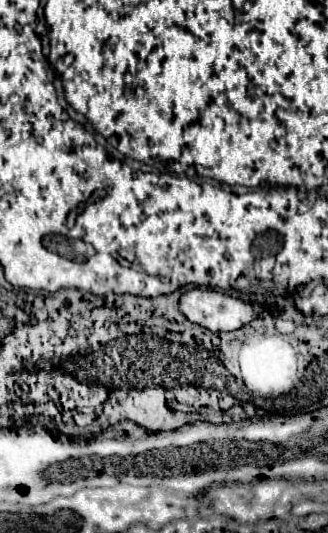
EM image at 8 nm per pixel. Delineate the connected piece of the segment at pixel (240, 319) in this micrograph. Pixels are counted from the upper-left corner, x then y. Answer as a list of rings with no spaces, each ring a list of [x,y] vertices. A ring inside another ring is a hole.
[[[192,289],[182,301],[182,313],[192,321],[210,331],[234,331],[246,323],[250,323],[262,307],[244,303],[230,295],[212,291],[212,289]]]

